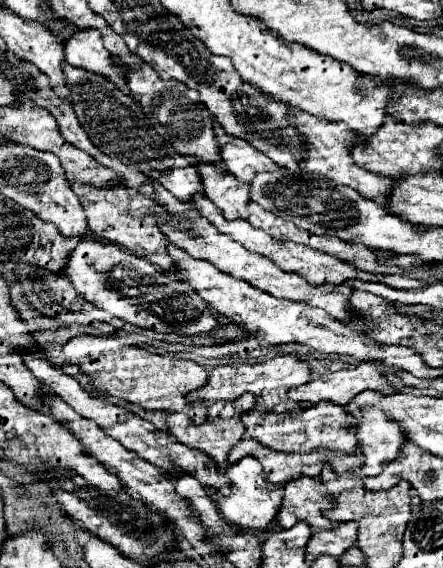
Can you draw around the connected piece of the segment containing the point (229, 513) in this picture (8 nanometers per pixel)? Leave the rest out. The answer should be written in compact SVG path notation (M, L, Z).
M244 457L236 465L222 467L222 473L230 479L230 495L212 493L218 513L226 519L226 523L236 525L240 529L266 529L268 523L276 517L280 509L280 501L284 495L282 485L274 485L262 471L262 465L254 457Z

